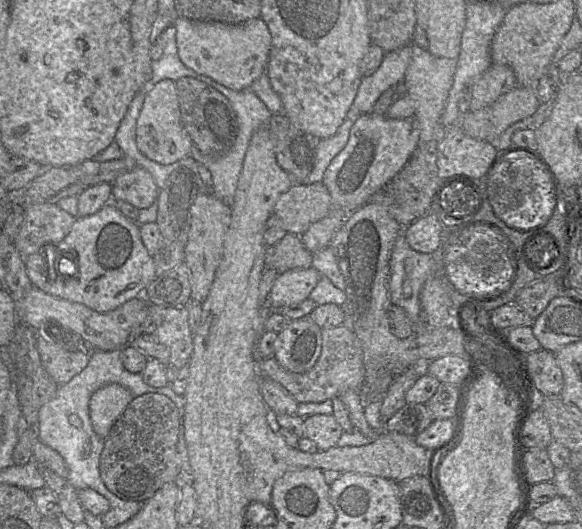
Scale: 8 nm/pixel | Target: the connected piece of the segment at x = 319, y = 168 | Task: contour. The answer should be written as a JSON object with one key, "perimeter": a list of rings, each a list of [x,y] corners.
{"perimeter":[[[351,106],[342,125],[329,138],[319,138],[317,154],[313,159],[313,168],[302,184],[311,184],[323,180],[324,174],[335,156],[346,146],[350,130],[362,113]]]}

